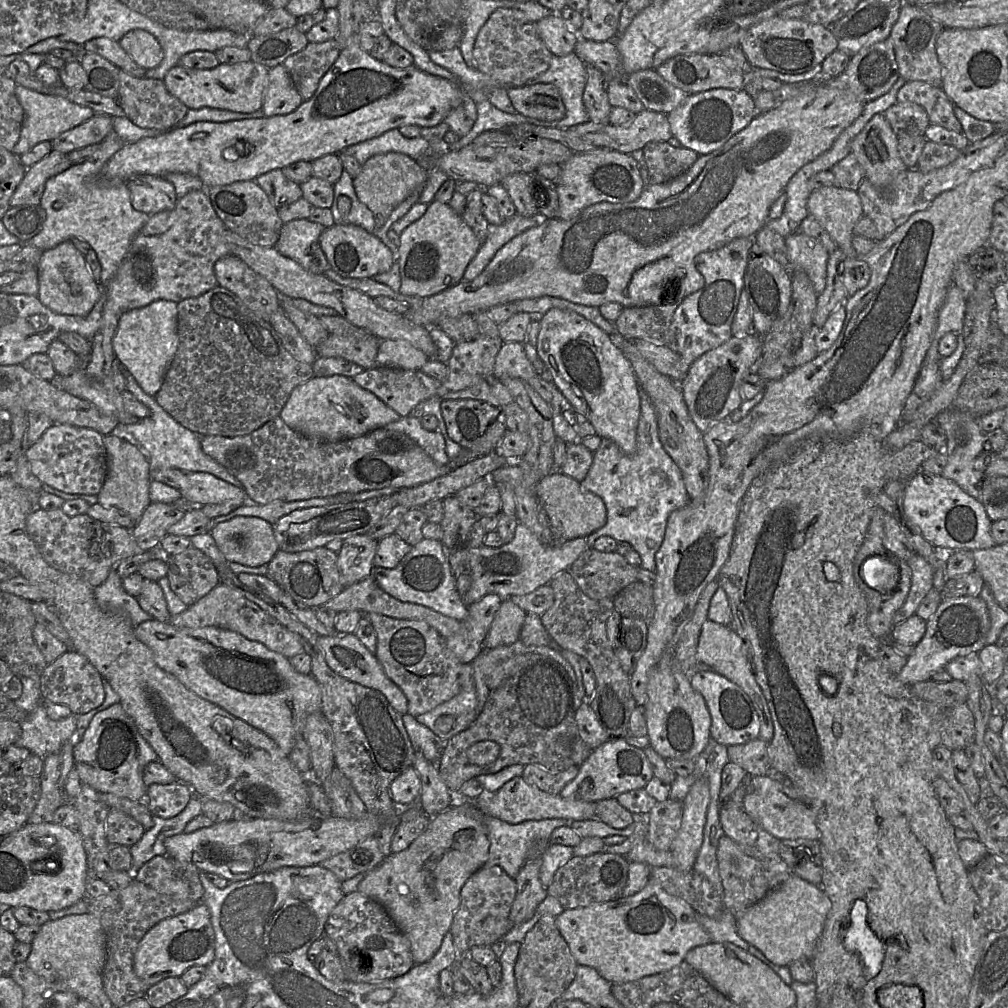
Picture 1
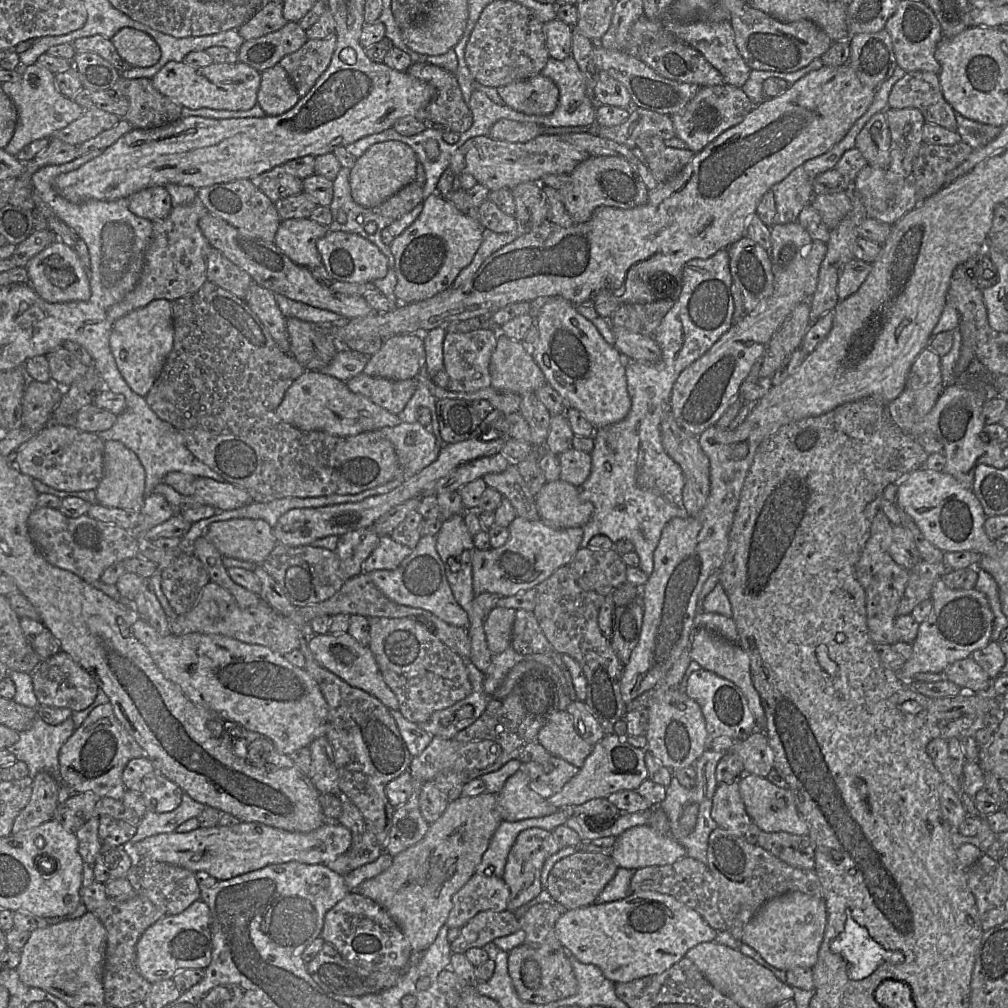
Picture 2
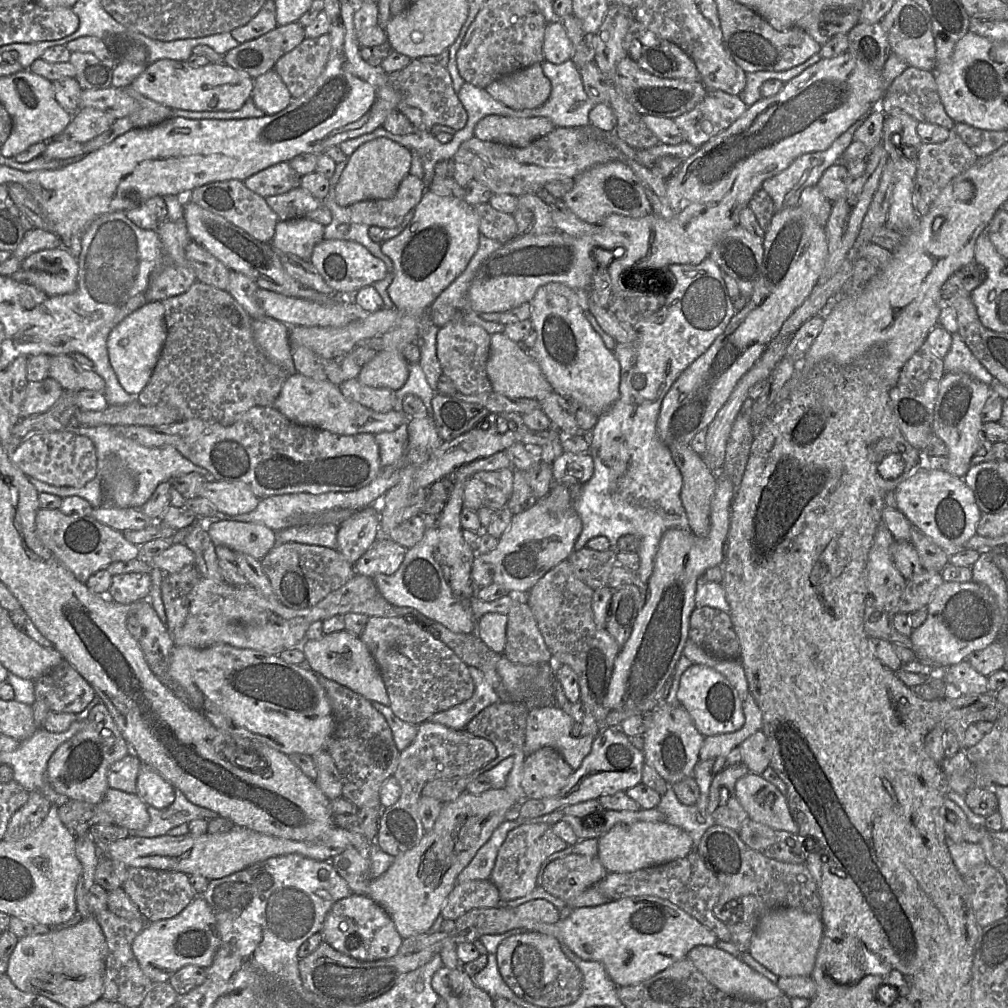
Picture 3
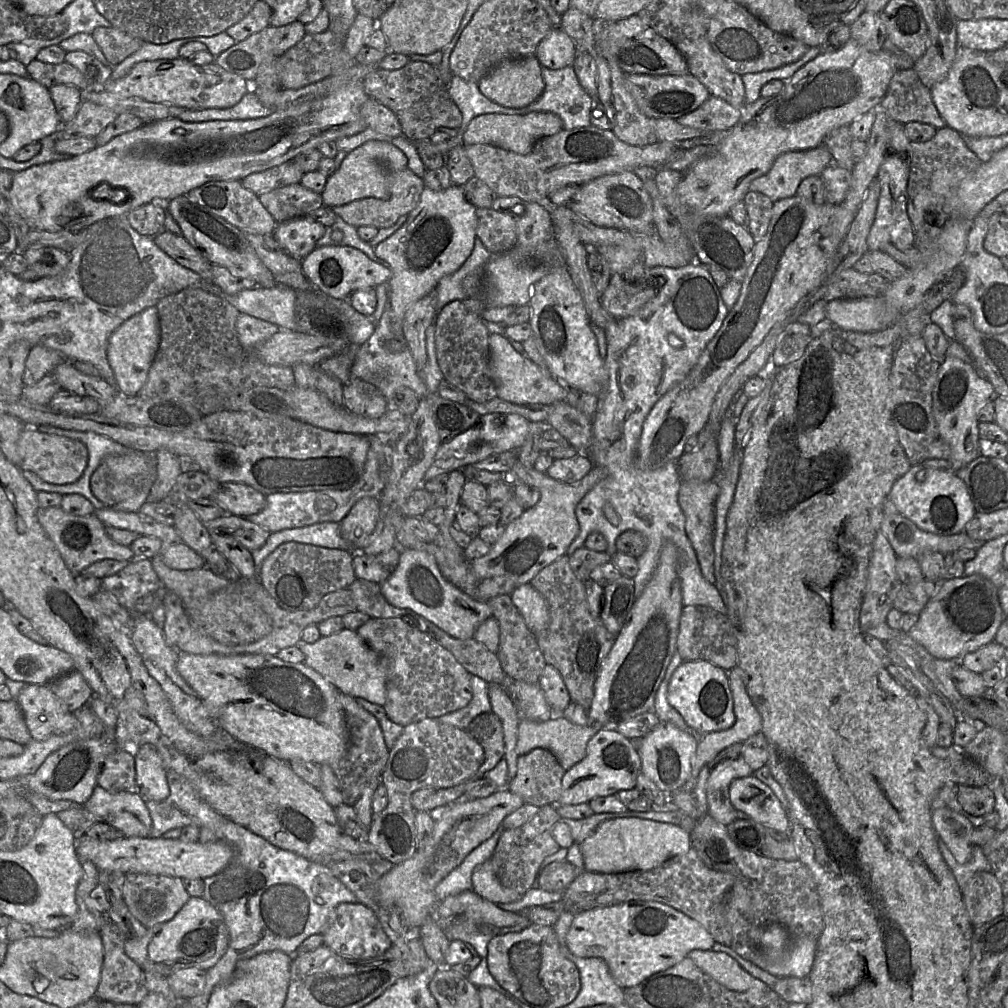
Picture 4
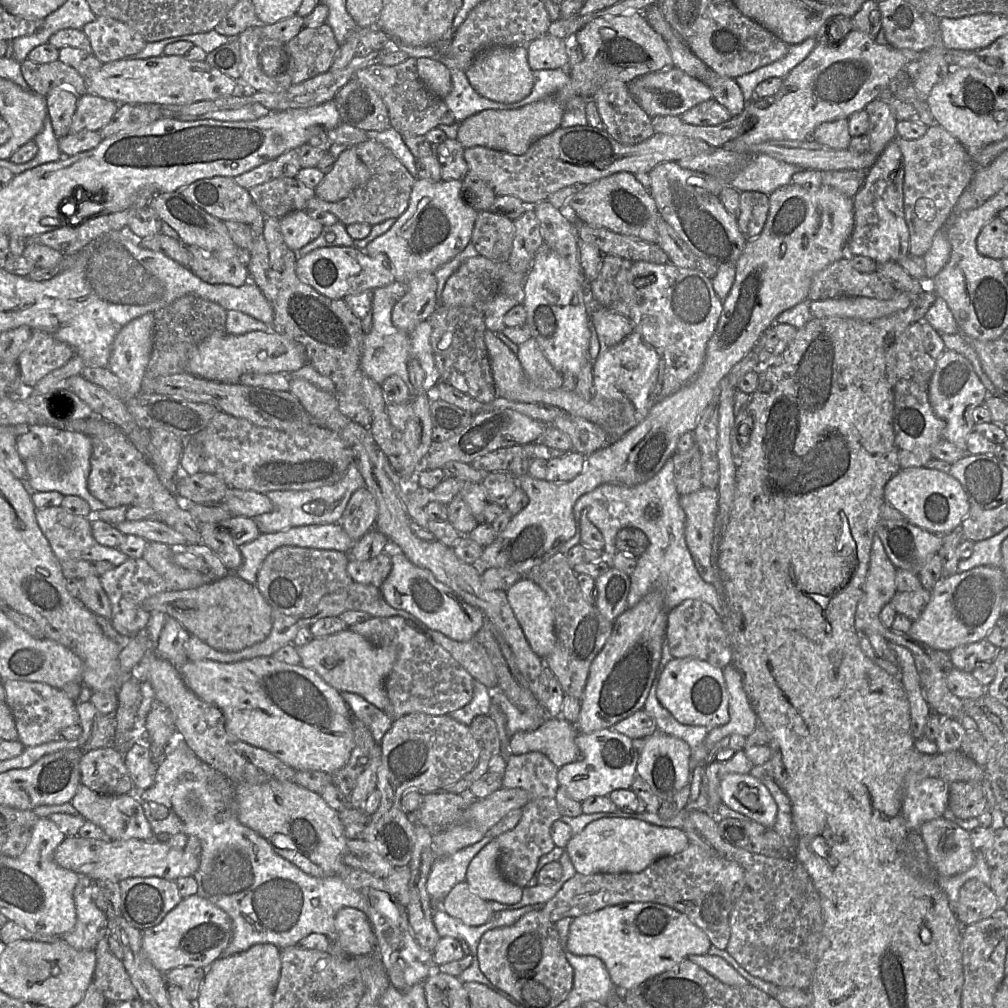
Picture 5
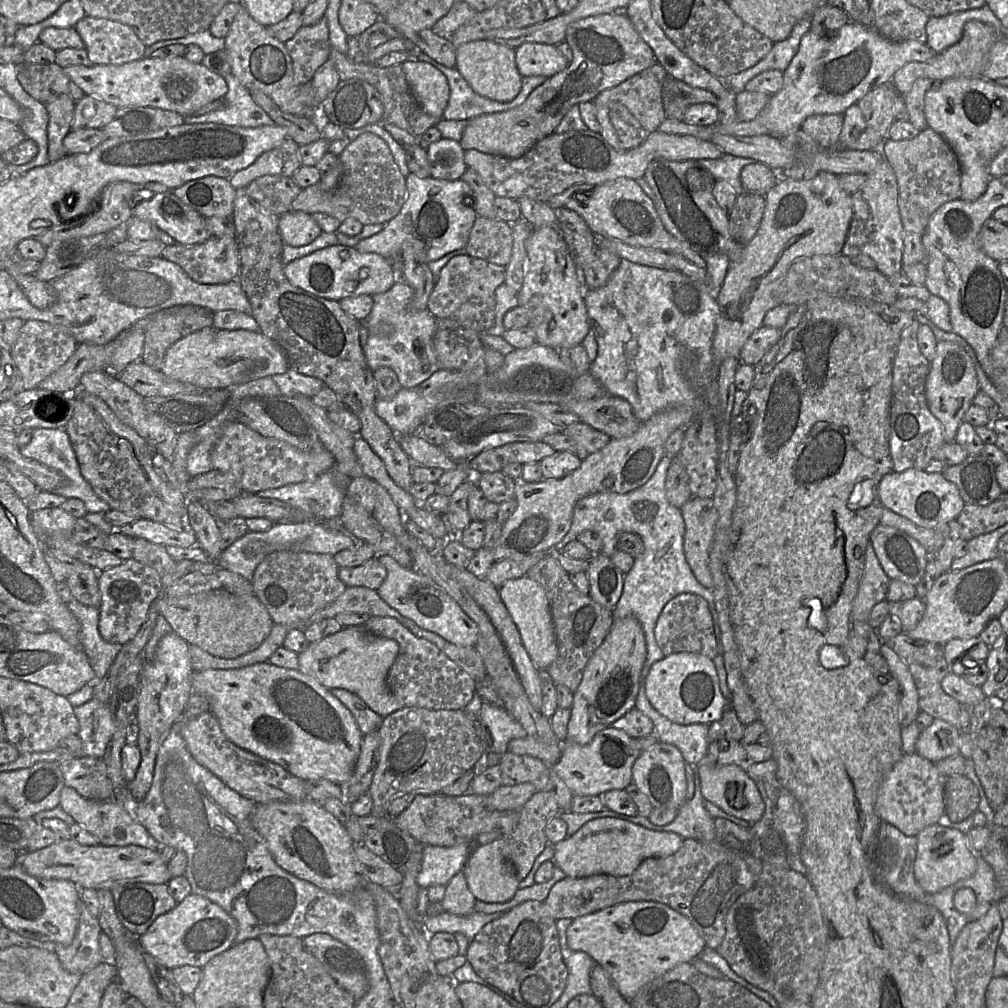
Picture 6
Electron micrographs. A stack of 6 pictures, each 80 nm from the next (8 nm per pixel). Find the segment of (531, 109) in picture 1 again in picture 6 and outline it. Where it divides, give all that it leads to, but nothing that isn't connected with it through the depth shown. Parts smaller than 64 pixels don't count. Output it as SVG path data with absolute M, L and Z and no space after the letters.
M489 40L472 41L456 48L456 67L479 95L499 102L512 101L520 92L522 76L516 65L515 48Z

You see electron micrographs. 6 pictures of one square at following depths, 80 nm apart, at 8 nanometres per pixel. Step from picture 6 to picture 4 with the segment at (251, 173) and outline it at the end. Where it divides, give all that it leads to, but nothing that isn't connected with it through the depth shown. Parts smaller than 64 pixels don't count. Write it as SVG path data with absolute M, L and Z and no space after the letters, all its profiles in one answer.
M291 159L280 165L252 173L240 182L243 187L259 196L276 188L300 183L303 174L298 163Z

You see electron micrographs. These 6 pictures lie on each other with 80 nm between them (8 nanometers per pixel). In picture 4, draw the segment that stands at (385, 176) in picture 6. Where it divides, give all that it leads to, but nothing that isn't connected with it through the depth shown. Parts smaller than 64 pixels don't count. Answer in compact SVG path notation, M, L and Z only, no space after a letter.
M406 168L390 175L389 198L378 199L368 197L341 206L335 206L331 209L337 216L352 226L373 226L378 229L388 228L394 225L400 216L408 215L417 206L424 188L423 178Z

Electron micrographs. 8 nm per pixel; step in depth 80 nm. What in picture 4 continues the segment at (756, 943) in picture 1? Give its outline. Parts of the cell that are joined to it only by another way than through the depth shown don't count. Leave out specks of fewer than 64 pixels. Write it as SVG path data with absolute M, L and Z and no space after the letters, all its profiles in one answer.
M778 923L767 924L750 962L777 978L808 977L816 956L817 940L794 937Z

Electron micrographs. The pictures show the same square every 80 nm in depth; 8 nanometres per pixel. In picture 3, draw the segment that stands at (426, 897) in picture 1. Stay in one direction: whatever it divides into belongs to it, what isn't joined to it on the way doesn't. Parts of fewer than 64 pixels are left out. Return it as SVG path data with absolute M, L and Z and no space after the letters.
M489 789L481 794L464 792L456 800L443 804L433 828L413 848L396 856L381 876L371 881L367 896L380 905L392 919L397 932L405 939L428 932L457 884L457 877L477 851L489 840L495 829L512 813L515 801L505 789Z

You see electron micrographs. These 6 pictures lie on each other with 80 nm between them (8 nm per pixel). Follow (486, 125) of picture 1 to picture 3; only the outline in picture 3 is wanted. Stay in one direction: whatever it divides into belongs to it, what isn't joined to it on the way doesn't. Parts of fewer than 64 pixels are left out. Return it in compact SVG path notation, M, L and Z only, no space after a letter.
M467 82L457 92L457 96L468 114L465 127L456 131L453 135L453 137L457 138L459 147L464 141L474 137L474 129L477 122L485 116L535 117L535 115L518 115L519 112L524 110L511 109L495 100L485 89Z

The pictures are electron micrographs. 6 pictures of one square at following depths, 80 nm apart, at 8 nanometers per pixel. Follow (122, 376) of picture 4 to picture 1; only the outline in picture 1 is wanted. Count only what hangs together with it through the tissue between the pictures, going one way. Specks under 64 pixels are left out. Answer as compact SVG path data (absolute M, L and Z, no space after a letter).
M156 300L145 307L125 312L113 337L113 349L120 365L150 396L155 396L160 390L178 344L178 308L177 303L170 300Z

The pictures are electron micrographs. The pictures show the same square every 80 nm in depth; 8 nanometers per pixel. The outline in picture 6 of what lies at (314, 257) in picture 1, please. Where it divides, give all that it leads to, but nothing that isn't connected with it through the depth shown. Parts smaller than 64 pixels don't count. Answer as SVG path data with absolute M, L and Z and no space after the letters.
M290 210L279 216L279 232L285 244L300 247L313 242L322 229L311 214Z

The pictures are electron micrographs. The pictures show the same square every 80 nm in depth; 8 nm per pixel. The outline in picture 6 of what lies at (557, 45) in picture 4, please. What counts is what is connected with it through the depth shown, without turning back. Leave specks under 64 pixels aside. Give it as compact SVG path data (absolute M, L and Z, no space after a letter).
M528 42L516 50L516 65L522 77L551 77L567 68L567 61L556 45Z

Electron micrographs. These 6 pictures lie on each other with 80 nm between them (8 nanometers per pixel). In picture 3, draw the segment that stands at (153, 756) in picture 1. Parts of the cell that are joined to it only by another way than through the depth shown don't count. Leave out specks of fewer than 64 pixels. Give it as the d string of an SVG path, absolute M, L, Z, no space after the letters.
M100 702L85 719L83 729L52 754L47 764L47 780L58 794L69 799L90 804L100 803L109 789L107 775L110 767L131 751L106 705Z

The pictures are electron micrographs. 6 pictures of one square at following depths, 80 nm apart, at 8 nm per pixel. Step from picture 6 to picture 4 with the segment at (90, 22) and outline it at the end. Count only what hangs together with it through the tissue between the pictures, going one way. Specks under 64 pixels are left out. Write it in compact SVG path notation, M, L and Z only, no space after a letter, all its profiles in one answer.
M113 26L97 27L91 35L112 66L138 51L144 42Z

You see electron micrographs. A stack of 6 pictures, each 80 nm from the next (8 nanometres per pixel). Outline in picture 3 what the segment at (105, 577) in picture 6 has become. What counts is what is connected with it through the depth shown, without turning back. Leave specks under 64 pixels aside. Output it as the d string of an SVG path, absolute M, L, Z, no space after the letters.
M124 573L112 576L108 589L112 601L129 605L148 599L151 589L149 573Z

